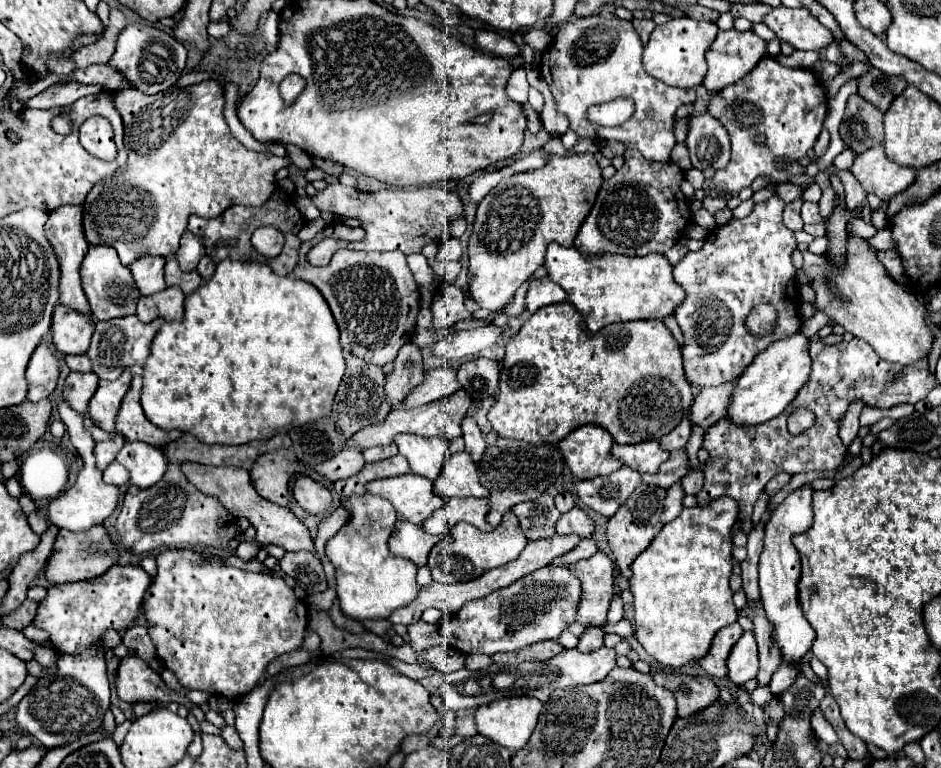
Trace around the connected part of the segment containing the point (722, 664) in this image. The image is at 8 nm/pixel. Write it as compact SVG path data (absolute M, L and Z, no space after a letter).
M739 623L723 627L715 635L709 653L705 657L701 657L699 661L695 661L695 663L701 665L711 677L725 679L727 677L727 657L729 657L729 651L731 651L733 643L737 643L737 639L741 637L741 633L743 633L743 629L741 629Z

